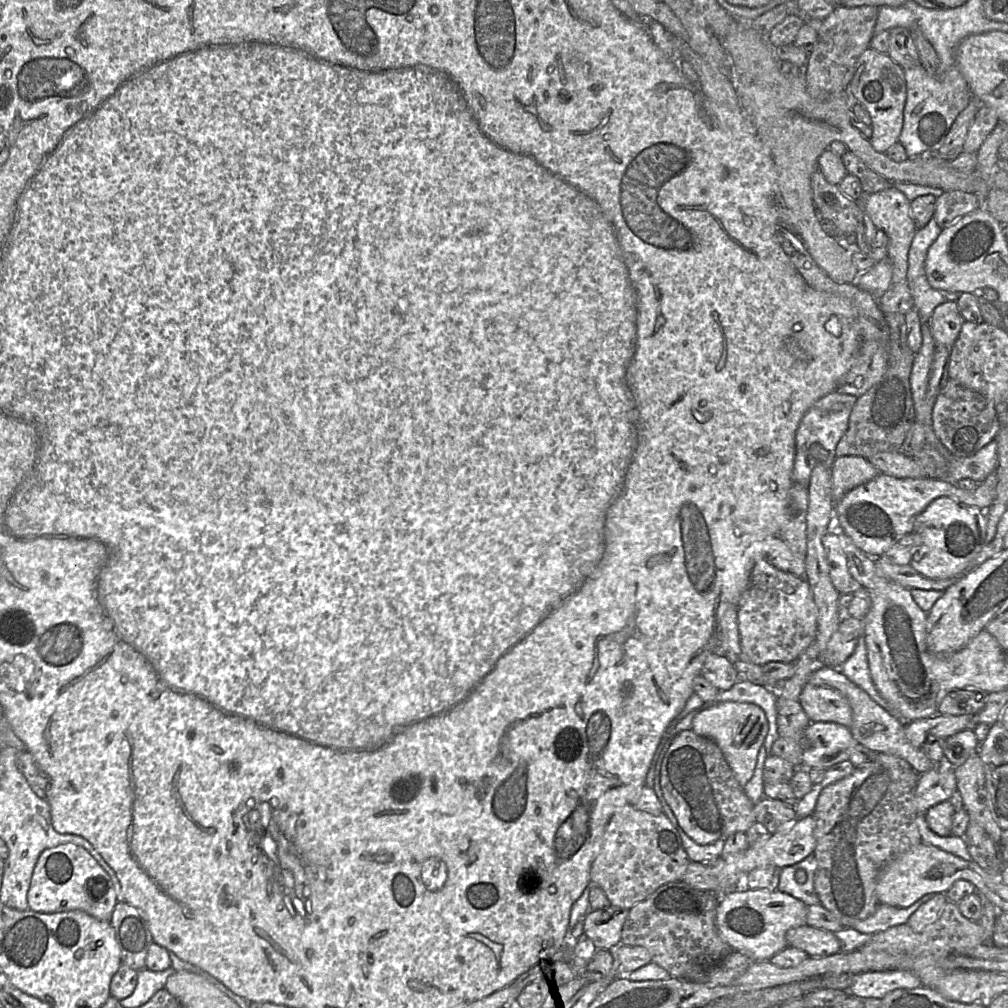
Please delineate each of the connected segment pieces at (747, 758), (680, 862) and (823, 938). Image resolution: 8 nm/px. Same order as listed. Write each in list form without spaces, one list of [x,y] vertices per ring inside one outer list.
[[[718,702],[695,715],[692,730],[712,739],[721,749],[735,778],[743,787],[752,778],[757,756],[768,733],[768,721],[764,711],[746,702]]]
[[[628,804],[617,808],[607,823],[600,851],[591,867],[591,883],[604,891],[611,905],[629,910],[659,887],[681,880],[690,861],[678,831],[664,813],[653,815]]]
[[[808,924],[788,930],[786,941],[788,946],[806,952],[809,957],[827,957],[841,952],[841,943],[835,932]]]

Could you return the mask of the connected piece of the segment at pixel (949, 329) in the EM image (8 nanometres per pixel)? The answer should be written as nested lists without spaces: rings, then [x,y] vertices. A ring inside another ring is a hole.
[[[946,300],[938,305],[934,309],[928,325],[935,345],[950,348],[959,335],[964,321],[956,301]]]

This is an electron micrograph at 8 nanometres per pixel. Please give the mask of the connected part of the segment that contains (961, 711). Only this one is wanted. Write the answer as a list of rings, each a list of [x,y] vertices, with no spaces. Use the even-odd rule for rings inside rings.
[[[955,689],[950,691],[938,707],[939,715],[975,715],[985,705],[987,692],[981,689]]]

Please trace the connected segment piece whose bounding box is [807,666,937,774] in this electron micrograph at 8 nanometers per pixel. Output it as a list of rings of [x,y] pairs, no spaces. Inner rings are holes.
[[[823,666],[809,676],[807,683],[835,688],[847,698],[852,709],[852,724],[849,728],[858,743],[871,750],[905,759],[918,774],[937,765],[928,758],[921,747],[915,747],[909,742],[905,735],[904,721],[883,709],[868,693],[850,681],[841,669]]]

